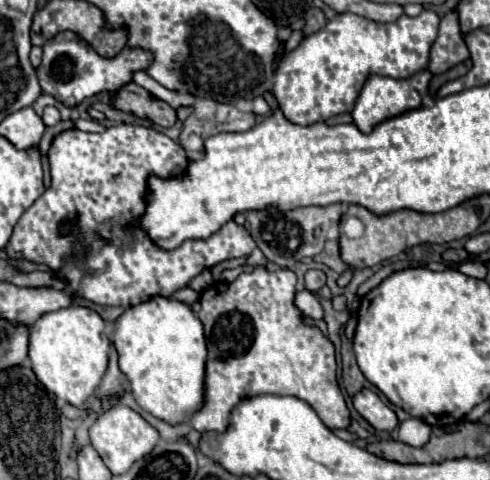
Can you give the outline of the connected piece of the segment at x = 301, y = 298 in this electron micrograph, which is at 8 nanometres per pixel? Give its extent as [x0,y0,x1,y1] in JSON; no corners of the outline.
[294,290,324,320]

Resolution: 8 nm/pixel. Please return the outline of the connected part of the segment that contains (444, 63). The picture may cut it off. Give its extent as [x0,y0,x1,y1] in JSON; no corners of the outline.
[430,9,468,74]

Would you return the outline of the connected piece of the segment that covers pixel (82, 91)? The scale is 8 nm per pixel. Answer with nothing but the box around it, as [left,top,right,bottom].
[36,32,152,106]

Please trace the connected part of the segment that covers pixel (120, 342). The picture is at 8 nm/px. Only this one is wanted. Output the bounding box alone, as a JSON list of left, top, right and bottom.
[110,296,206,424]

